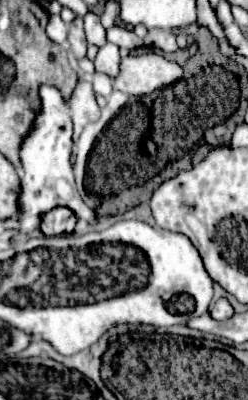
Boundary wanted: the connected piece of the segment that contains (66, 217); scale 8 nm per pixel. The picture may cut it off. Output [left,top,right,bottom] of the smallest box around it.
[41,208,77,236]

